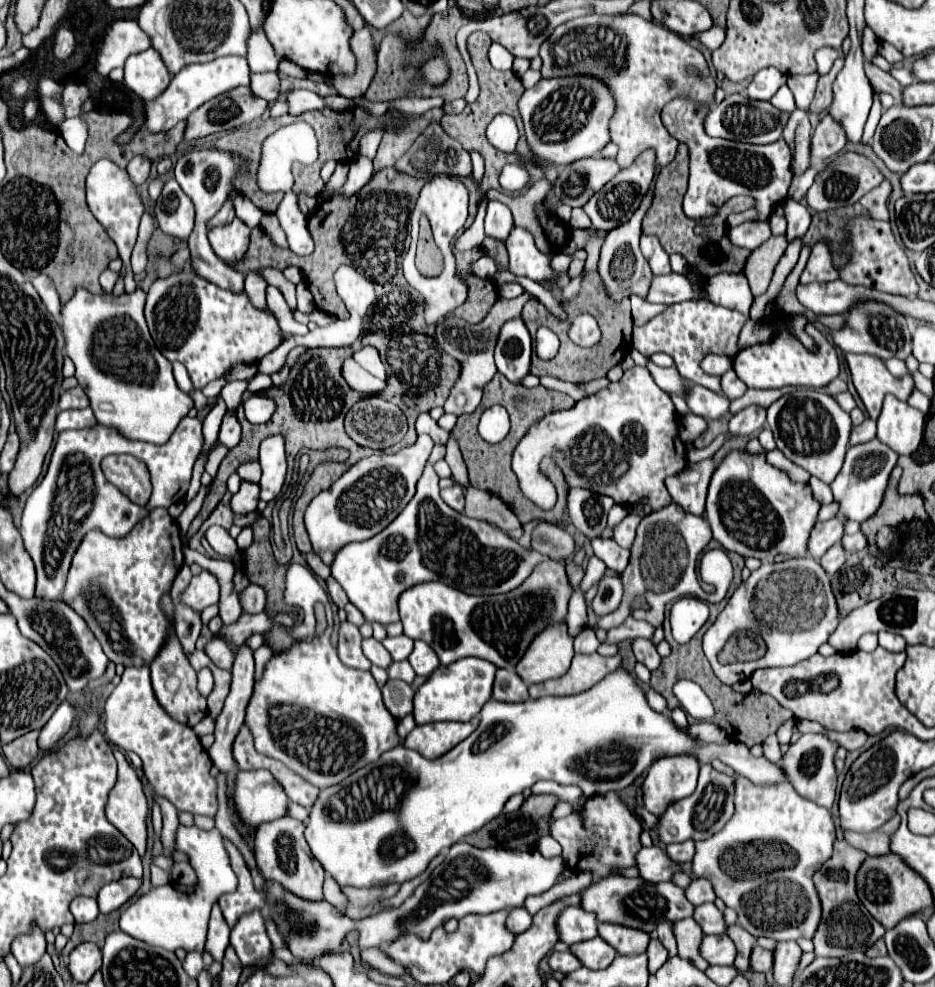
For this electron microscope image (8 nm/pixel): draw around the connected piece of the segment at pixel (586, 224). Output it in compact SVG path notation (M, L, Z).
M576 207L572 210L570 224L574 229L587 229L591 226L591 221L582 207Z

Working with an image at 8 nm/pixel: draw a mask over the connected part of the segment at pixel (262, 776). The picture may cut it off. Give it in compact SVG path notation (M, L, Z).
M266 769L238 771L232 789L234 811L242 825L258 827L286 815L288 797Z

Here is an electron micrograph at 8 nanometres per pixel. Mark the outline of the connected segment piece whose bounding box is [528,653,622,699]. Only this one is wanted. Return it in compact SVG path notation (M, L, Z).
M598 653L590 655L576 655L572 659L570 669L566 675L550 681L542 681L536 685L530 685L530 697L538 699L544 695L576 695L590 687L594 687L606 673L612 673L620 665L620 657L602 657Z

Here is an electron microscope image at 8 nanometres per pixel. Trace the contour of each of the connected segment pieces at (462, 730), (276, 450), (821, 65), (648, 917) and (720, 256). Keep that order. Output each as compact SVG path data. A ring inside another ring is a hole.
M474 717L468 723L428 723L418 725L404 739L408 749L418 751L426 759L438 759L450 749L454 749L460 741L464 741L480 723L480 717Z
M262 441L260 443L260 465L262 465L260 499L272 501L278 497L284 485L284 477L286 477L284 441Z
M822 47L816 51L816 63L818 63L818 73L828 73L830 65L834 63L834 59L842 57L844 59L844 53L842 49L834 49L834 47Z
M606 875L598 877L590 887L580 893L580 907L584 911L590 911L596 915L600 923L616 923L640 931L654 931L664 921L678 921L684 917L690 917L694 907L690 901L686 901L680 887L666 883L648 883L642 879L628 879L622 875Z
M680 143L676 159L670 165L662 167L656 181L654 181L654 199L652 199L652 205L650 205L644 221L642 221L642 233L658 237L668 255L670 253L680 253L688 261L688 265L698 269L704 277L716 275L720 271L742 273L750 251L730 245L728 231L726 231L726 217L734 211L750 209L754 205L754 199L750 199L750 197L732 197L730 201L726 201L722 205L714 217L704 221L688 219L682 211L682 197L686 193L686 185L688 185L688 149L686 149L686 145ZM698 223L706 225L707 228L701 235L694 233L694 225L698 225Z

